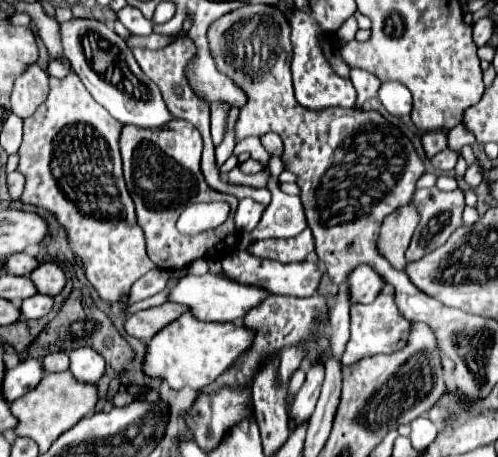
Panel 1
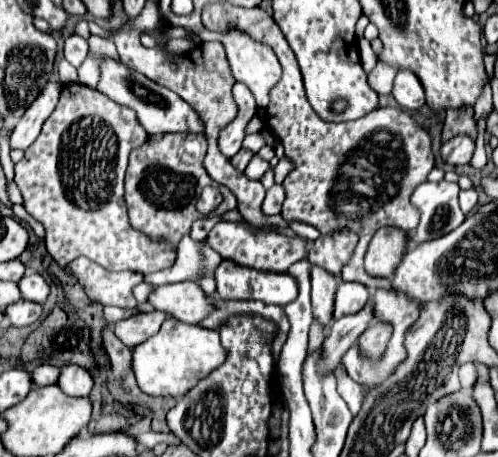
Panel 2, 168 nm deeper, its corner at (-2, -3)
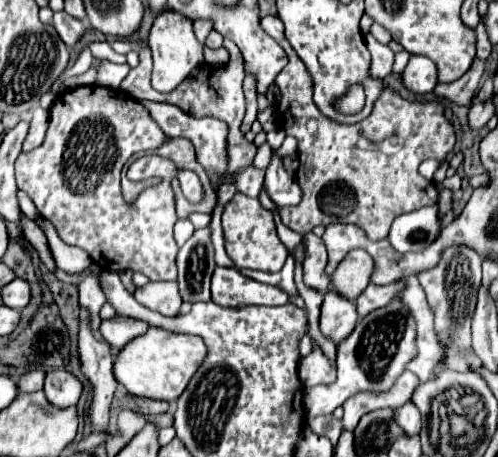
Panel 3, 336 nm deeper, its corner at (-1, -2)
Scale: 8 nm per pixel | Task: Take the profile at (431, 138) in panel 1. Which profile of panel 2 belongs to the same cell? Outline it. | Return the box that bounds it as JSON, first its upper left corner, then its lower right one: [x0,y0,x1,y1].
[442,108,476,142]

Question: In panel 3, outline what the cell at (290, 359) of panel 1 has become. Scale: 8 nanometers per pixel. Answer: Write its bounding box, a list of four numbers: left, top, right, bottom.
[303,233,331,293]

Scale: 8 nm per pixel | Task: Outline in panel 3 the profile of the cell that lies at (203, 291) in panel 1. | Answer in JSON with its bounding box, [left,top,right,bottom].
[133,281,181,317]

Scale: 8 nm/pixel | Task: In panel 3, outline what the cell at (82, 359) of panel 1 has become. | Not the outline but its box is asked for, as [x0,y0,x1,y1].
[43,369,83,407]

